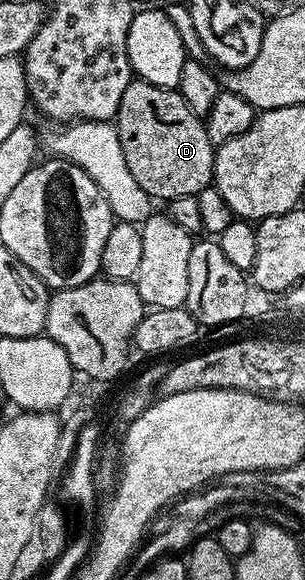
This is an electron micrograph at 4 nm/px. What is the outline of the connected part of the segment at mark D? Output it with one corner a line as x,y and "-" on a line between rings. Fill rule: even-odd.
132,78
130,85
121,97
119,114
113,120
119,130
121,153
125,153
125,165
129,165
129,173
137,180
137,185
145,189
152,200
170,201
186,195
198,195
207,187
212,186
215,178
215,148
216,144
209,141
206,122
185,105
178,90
170,87
158,87
143,79

